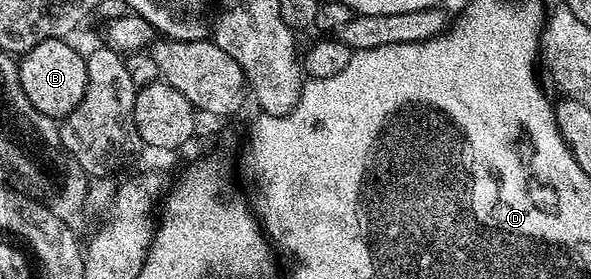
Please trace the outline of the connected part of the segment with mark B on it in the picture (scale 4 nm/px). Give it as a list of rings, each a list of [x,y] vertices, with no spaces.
[[[49,39],[21,56],[18,63],[20,87],[40,109],[40,113],[51,117],[64,117],[76,105],[80,105],[80,97],[84,97],[86,88],[86,61],[83,52],[73,51],[66,39]]]

